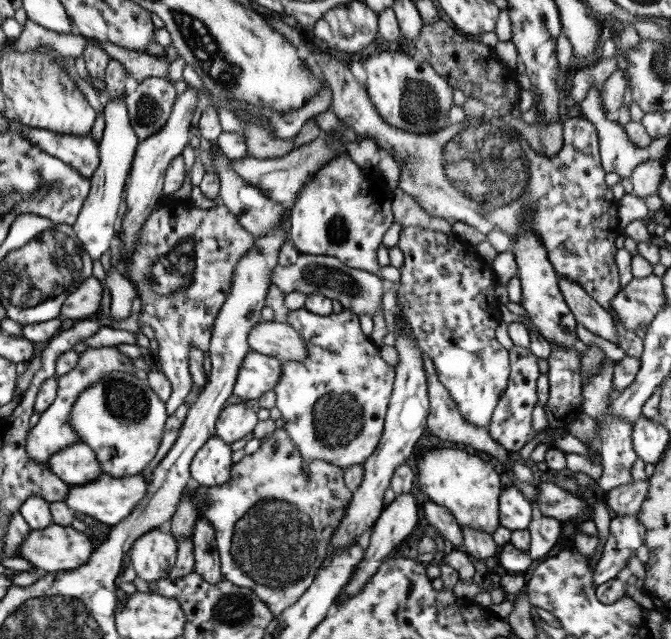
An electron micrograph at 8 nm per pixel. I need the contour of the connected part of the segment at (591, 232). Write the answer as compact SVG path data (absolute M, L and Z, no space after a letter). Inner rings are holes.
M309 50L306 56L310 58L317 73L326 80L332 92L331 105L337 120L361 138L373 138L382 152L395 154L395 160L401 166L395 188L415 199L415 202L431 216L449 219L452 222L465 222L485 235L497 229L511 240L522 220L523 206L523 215L529 213L532 216L532 229L540 238L539 244L543 246L556 276L576 282L601 308L610 312L616 345L624 350L627 356L641 356L641 338L636 336L633 330L625 328L610 307L610 300L619 290L617 267L613 259L617 250L614 240L620 230L617 218L618 200L613 197L610 186L603 181L606 172L600 165L597 131L592 122L576 112L562 118L562 145L553 157L535 154L522 137L511 132L496 118L489 116L479 121L469 121L465 118L461 123L449 123L445 128L429 134L411 134L389 126L377 115L366 91L357 85L357 81L349 72L351 66L318 51Z

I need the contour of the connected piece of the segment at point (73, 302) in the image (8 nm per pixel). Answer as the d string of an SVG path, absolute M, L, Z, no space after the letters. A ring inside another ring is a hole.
M87 277L81 284L68 294L60 308L64 318L83 320L89 314L99 310L101 300L101 282L95 277Z

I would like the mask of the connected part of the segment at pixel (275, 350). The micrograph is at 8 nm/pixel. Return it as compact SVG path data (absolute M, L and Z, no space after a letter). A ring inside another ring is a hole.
M260 320L247 335L251 351L271 355L282 361L298 361L307 356L303 340L291 325L275 321Z

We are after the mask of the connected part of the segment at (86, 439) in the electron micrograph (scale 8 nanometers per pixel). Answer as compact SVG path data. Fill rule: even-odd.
M113 371L78 394L70 408L68 424L80 438L81 443L91 447L101 473L109 477L121 478L139 475L141 470L151 462L161 442L160 438L167 417L164 401L149 388L145 380L139 380L126 372Z

